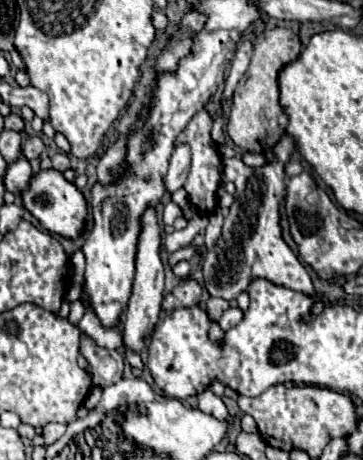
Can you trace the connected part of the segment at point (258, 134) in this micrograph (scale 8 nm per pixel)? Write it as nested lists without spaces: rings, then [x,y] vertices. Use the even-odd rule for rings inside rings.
[[[272,28],[264,30],[256,42],[254,42],[254,56],[252,64],[238,82],[232,112],[228,118],[228,134],[230,138],[246,152],[268,152],[276,140],[286,132],[288,126],[288,114],[284,106],[280,104],[280,86],[278,86],[278,74],[280,70],[294,62],[302,52],[300,38],[290,28]]]

